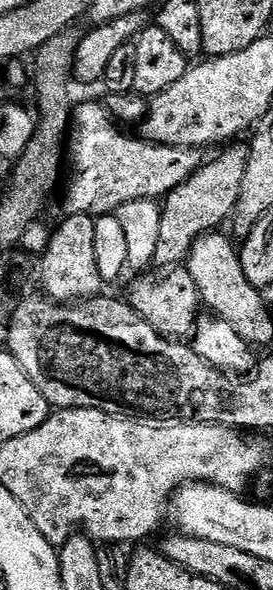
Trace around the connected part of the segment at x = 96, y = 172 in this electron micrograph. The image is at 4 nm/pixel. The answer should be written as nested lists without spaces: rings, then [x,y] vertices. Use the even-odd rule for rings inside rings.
[[[100,100],[85,101],[72,110],[71,132],[67,140],[68,156],[73,156],[73,178],[69,181],[70,214],[108,217],[132,201],[164,199],[203,164],[202,150],[154,145],[140,135],[132,137],[129,133],[132,132],[114,121]]]

